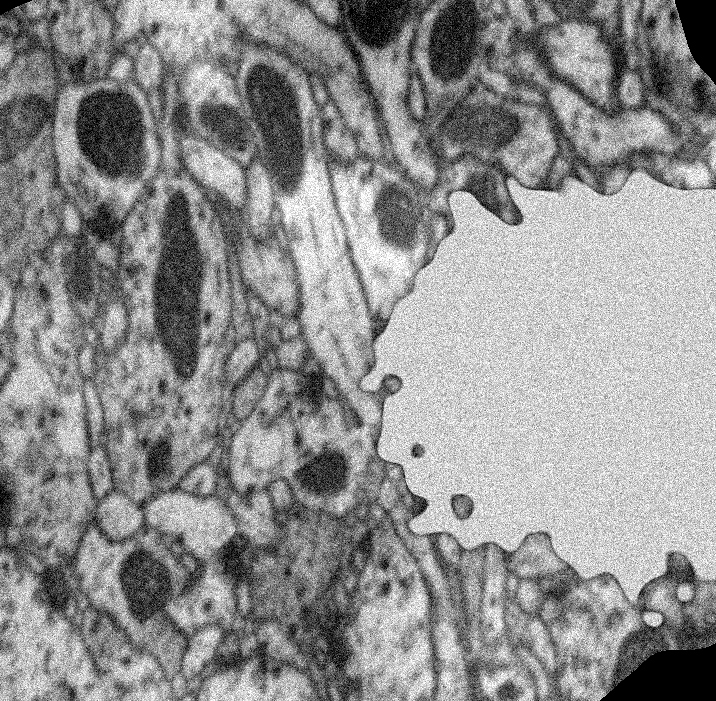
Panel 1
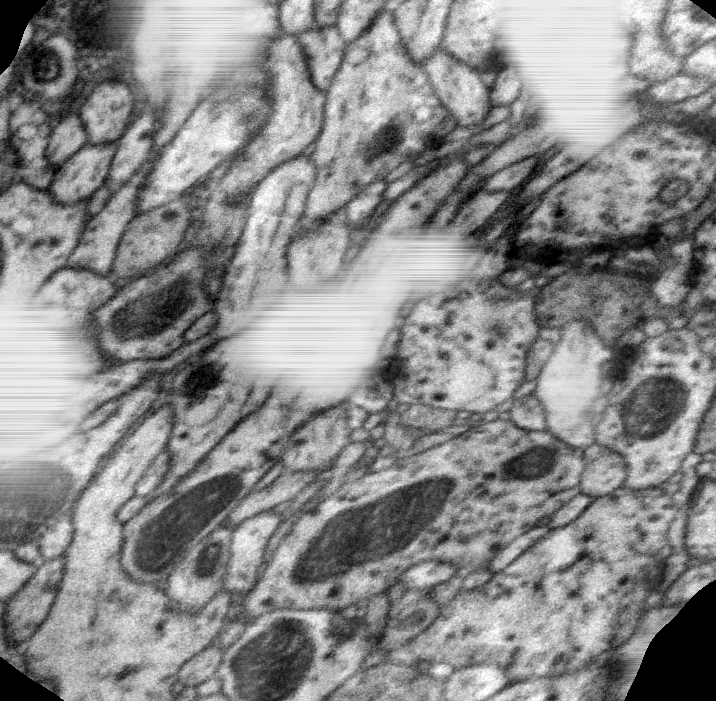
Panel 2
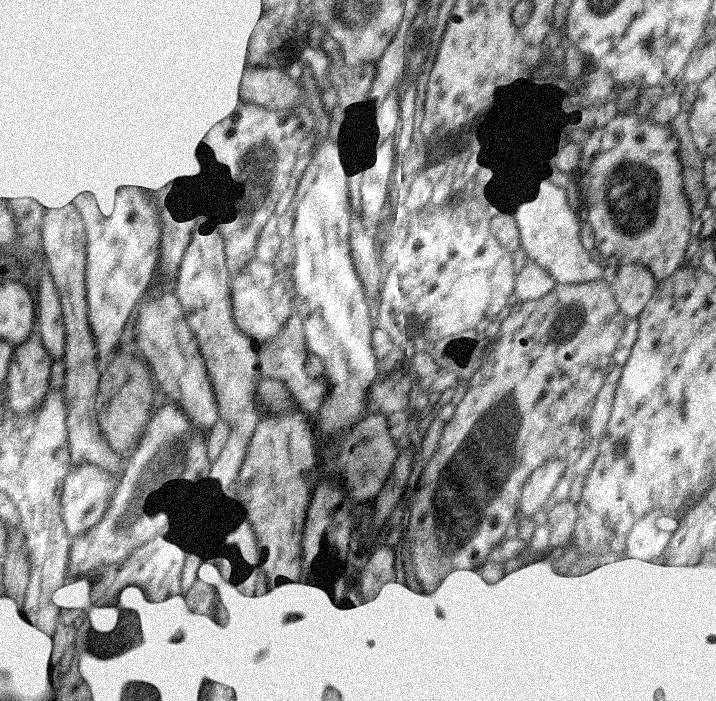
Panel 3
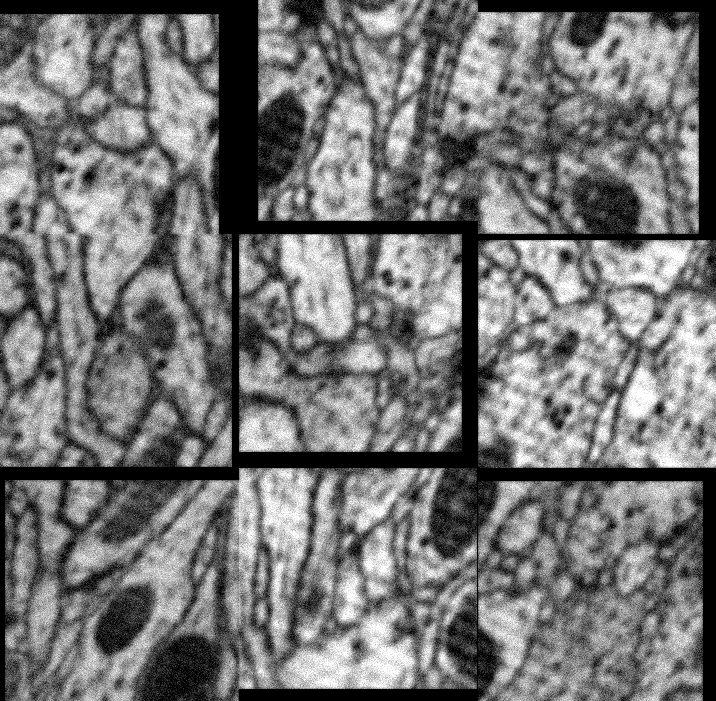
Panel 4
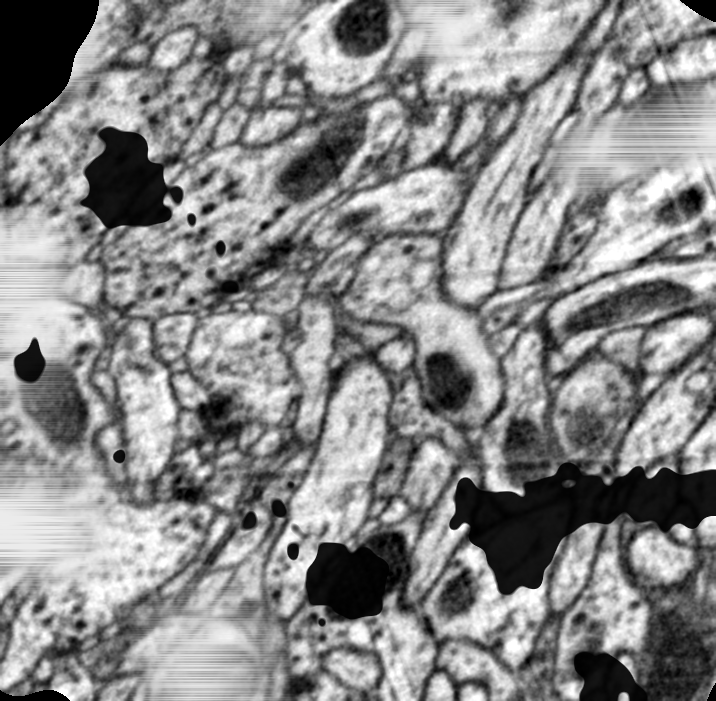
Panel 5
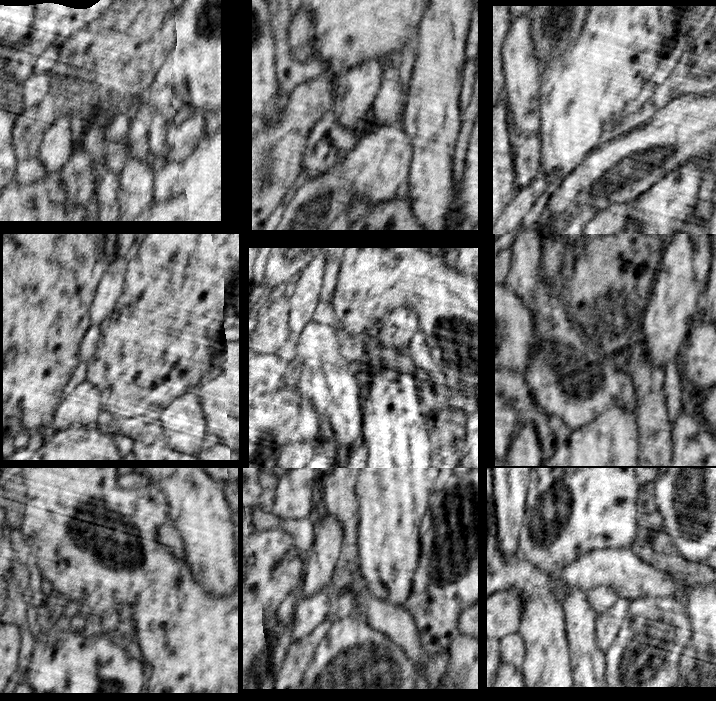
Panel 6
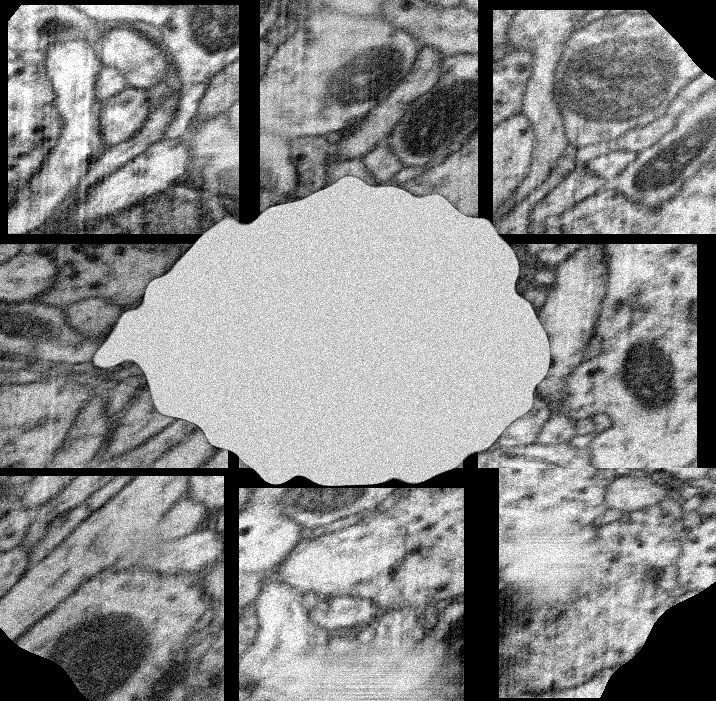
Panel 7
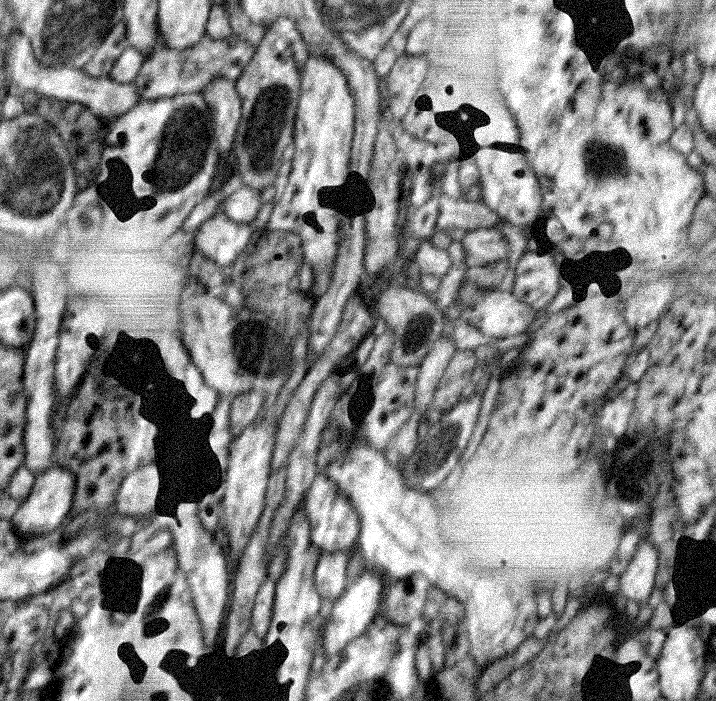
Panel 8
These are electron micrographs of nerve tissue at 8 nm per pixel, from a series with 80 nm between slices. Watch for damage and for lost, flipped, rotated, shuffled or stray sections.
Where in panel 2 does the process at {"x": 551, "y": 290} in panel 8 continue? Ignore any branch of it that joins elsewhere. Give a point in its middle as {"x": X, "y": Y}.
{"x": 527, "y": 413}

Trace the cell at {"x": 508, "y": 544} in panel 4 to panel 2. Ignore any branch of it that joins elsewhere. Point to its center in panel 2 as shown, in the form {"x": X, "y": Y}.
{"x": 425, "y": 576}

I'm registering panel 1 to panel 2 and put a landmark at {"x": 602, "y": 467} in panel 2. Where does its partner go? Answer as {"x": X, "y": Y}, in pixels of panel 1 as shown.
{"x": 120, "y": 519}

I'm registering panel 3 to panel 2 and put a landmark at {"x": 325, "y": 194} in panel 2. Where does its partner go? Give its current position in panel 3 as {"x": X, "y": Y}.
{"x": 238, "y": 261}

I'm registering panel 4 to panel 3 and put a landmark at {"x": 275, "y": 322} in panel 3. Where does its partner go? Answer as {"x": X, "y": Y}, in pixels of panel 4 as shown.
{"x": 261, "y": 288}

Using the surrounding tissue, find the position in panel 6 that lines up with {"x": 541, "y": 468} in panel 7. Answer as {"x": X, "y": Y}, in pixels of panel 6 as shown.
{"x": 160, "y": 368}

